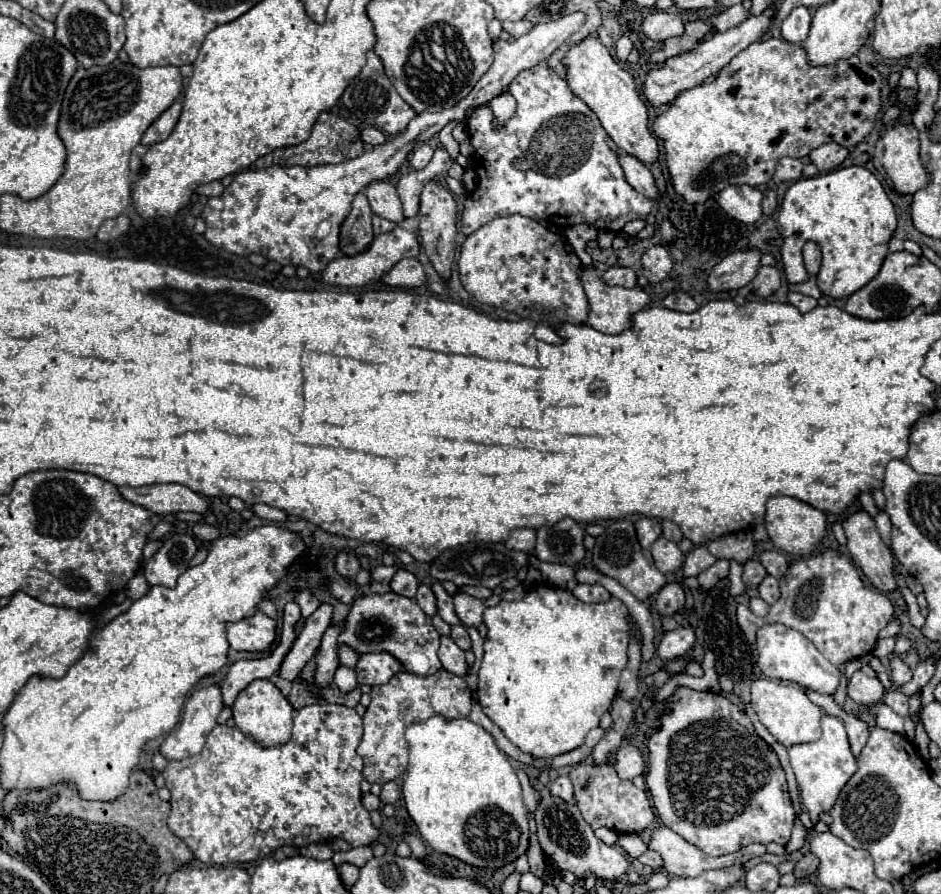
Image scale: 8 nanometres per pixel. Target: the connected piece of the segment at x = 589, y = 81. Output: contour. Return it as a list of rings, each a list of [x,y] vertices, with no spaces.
[[[591,36],[571,46],[571,50],[563,58],[563,66],[567,70],[567,84],[571,92],[597,114],[605,132],[615,140],[615,144],[641,162],[655,162],[659,154],[657,138],[651,136],[651,130],[647,126],[645,102],[637,94],[637,84],[633,76],[613,60],[601,40]]]

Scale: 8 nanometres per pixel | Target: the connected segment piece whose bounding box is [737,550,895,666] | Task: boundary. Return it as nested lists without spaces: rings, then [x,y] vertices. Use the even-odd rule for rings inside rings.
[[[829,550],[829,554],[805,556],[795,560],[787,568],[787,574],[779,580],[779,584],[781,598],[771,604],[771,610],[765,618],[755,616],[743,604],[737,608],[737,624],[741,626],[745,636],[749,640],[755,640],[757,628],[761,628],[763,624],[781,622],[789,628],[801,630],[835,666],[873,652],[877,646],[879,630],[883,630],[895,614],[895,608],[887,594],[875,590],[873,586],[867,586],[851,560],[835,550]]]

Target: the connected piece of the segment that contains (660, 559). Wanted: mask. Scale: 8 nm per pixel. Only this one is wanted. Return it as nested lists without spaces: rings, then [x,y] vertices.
[[[657,538],[655,544],[651,546],[651,554],[655,560],[655,566],[667,574],[667,572],[675,572],[683,566],[683,554],[679,550],[679,546],[667,538]]]

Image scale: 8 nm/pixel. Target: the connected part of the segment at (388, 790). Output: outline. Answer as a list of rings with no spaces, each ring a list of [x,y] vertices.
[[[387,782],[381,790],[381,802],[383,804],[391,804],[391,802],[397,802],[399,798],[399,790],[397,790],[397,782]]]

